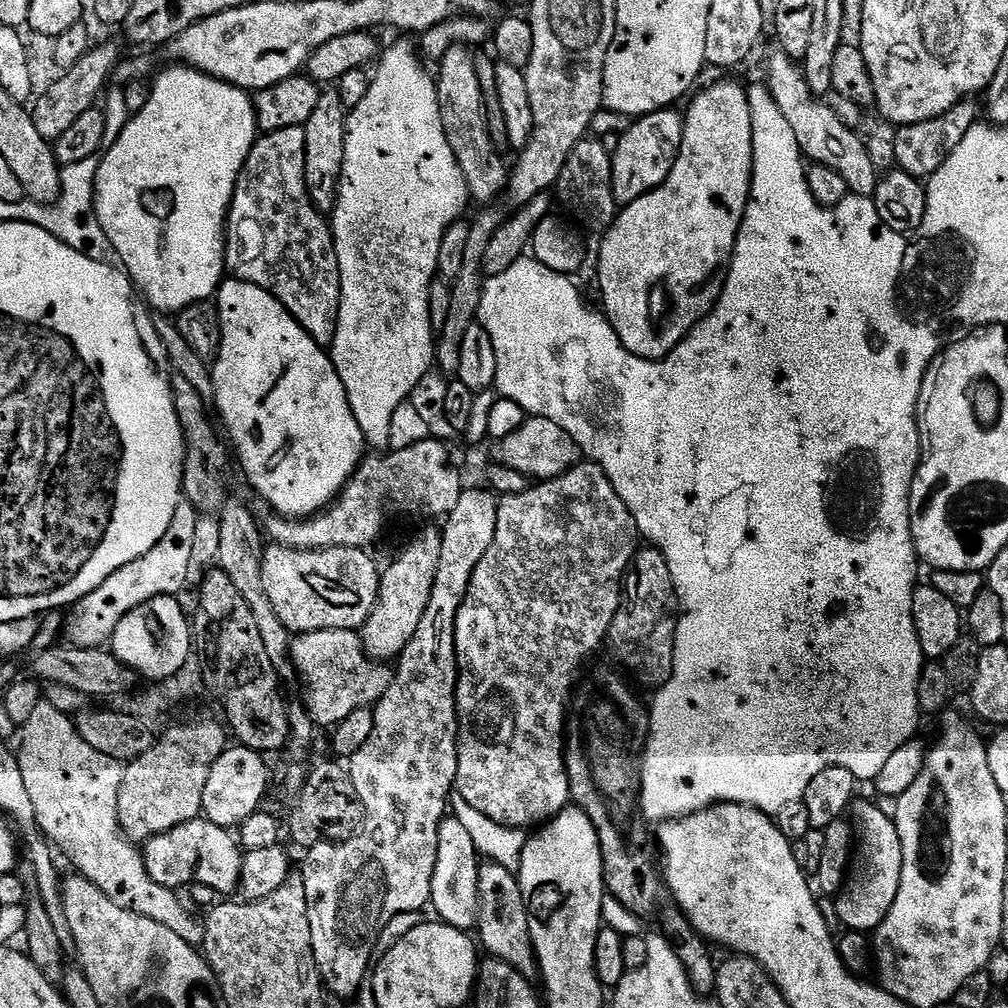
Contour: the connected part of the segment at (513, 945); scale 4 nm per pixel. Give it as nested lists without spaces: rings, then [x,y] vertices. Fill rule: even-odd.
[[[495,862],[481,863],[478,874],[480,891],[480,922],[478,925],[479,943],[488,951],[489,957],[502,960],[514,966],[523,976],[532,978],[537,975],[536,951],[530,938],[528,905],[520,889],[520,877],[515,871]]]

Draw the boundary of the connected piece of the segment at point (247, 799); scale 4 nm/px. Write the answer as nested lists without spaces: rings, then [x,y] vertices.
[[[243,746],[224,749],[206,778],[206,790],[202,793],[203,819],[229,830],[239,829],[250,814],[261,811],[264,795],[268,792],[268,764],[261,753]]]

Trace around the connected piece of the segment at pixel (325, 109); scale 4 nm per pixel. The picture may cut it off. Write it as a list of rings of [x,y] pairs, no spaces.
[[[334,90],[321,91],[314,114],[305,122],[306,134],[306,190],[312,205],[325,214],[336,211],[336,195],[340,193],[340,175],[346,158],[346,109],[342,98]]]

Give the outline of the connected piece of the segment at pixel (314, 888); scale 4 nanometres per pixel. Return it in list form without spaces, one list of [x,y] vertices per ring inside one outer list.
[[[465,487],[458,498],[458,506],[454,506],[452,513],[443,521],[442,558],[438,562],[438,574],[434,578],[434,590],[430,594],[430,602],[426,602],[426,610],[422,614],[422,622],[418,622],[418,630],[414,630],[414,638],[410,638],[410,642],[404,647],[404,651],[398,657],[392,684],[386,690],[386,694],[374,705],[372,714],[374,730],[370,730],[370,738],[366,738],[364,745],[350,758],[350,771],[354,778],[354,786],[358,789],[358,798],[362,798],[362,806],[364,807],[362,823],[359,825],[359,827],[361,826],[360,833],[357,836],[350,837],[345,844],[321,842],[311,845],[305,851],[308,853],[304,856],[302,875],[304,885],[306,886],[306,906],[308,907],[308,917],[310,918],[312,953],[316,959],[316,966],[320,969],[321,981],[326,985],[327,991],[329,993],[334,992],[338,996],[346,996],[345,998],[355,997],[365,983],[366,977],[370,972],[370,965],[373,963],[372,951],[377,951],[380,935],[384,927],[390,922],[390,918],[394,918],[398,914],[406,914],[407,912],[423,913],[425,911],[424,907],[426,909],[429,907],[432,898],[434,866],[438,862],[438,826],[449,811],[450,797],[453,795],[456,787],[456,775],[458,774],[460,719],[456,713],[456,681],[458,679],[458,669],[456,666],[456,619],[458,618],[458,610],[464,601],[464,595],[468,593],[470,578],[474,574],[478,562],[482,562],[482,554],[486,554],[486,550],[490,550],[490,542],[494,542],[494,530],[498,526],[497,497],[487,487],[484,488]]]

